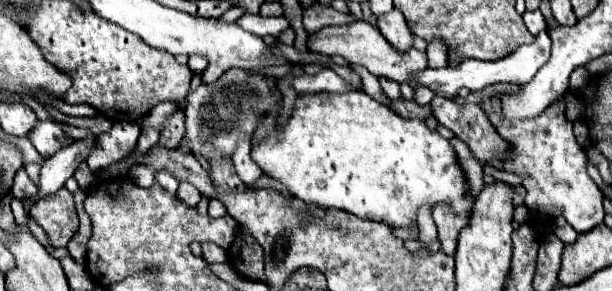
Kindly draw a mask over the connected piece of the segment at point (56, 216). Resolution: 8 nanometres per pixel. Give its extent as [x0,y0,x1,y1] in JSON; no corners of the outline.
[30,187,78,247]

